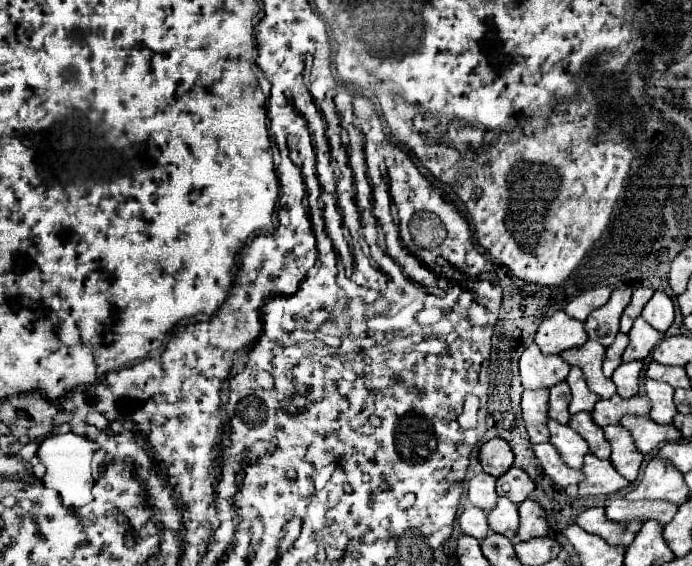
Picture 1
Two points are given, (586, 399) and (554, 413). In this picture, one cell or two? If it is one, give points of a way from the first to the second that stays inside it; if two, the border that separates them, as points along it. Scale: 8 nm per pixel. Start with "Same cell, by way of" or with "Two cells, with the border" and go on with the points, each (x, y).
Two cells, with the border (566, 382), (567, 385), (569, 385), (570, 387), (572, 395), (569, 408), (570, 414), (572, 416)

